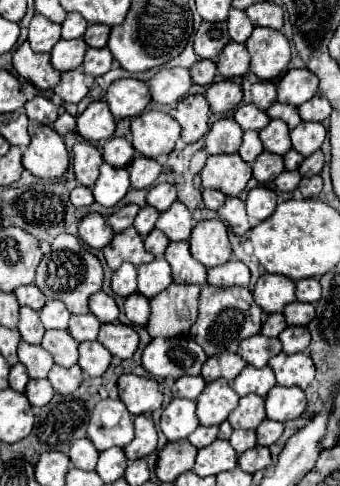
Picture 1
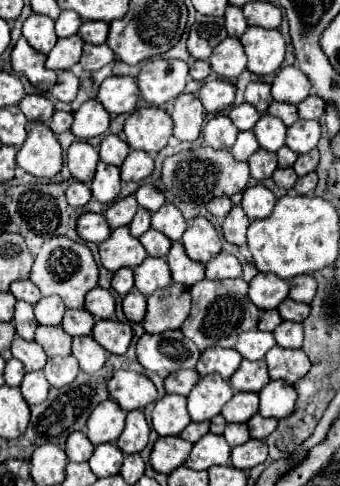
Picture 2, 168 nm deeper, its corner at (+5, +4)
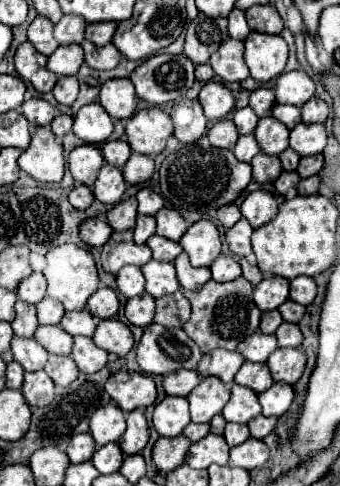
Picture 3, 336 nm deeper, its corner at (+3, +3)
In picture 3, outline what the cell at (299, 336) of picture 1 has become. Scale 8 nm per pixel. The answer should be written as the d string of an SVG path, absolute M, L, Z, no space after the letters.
M287 321L283 325L279 325L275 335L277 335L279 347L299 347L303 341L303 333L299 333L299 325L287 323Z

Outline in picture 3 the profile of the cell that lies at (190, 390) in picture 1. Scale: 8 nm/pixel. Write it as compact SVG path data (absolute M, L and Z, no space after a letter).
M179 371L179 373L169 373L167 377L163 377L163 389L165 389L167 395L187 397L199 381L201 381L201 379L199 379L197 371Z

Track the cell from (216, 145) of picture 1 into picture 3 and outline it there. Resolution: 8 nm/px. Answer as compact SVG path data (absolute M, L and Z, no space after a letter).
M219 119L217 123L211 125L211 129L207 131L207 137L209 137L209 141L211 141L213 147L233 149L239 133L237 133L235 123L231 119Z

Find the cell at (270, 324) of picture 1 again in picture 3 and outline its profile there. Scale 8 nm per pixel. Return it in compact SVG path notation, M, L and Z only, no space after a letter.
M275 309L275 311L267 311L267 313L263 313L261 315L261 325L259 325L259 329L263 331L263 333L275 333L277 331L277 327L283 323L283 317L281 317L281 313Z

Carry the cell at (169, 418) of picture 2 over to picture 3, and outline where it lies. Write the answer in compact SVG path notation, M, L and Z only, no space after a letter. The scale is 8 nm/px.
M167 395L153 411L153 425L161 437L177 437L189 421L189 403L185 397Z

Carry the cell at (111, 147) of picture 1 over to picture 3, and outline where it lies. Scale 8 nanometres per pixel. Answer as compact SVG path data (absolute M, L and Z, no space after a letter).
M123 139L107 141L101 151L103 151L105 161L111 163L111 165L115 165L115 167L119 167L119 169L121 169L121 167L127 163L127 159L131 157L131 147L129 147L129 143L123 141Z

